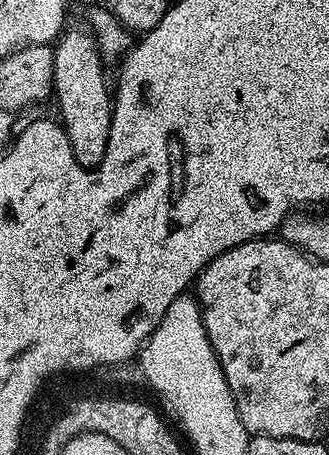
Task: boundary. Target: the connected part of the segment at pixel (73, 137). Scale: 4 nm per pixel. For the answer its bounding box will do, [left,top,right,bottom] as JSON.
[53,28,113,169]

